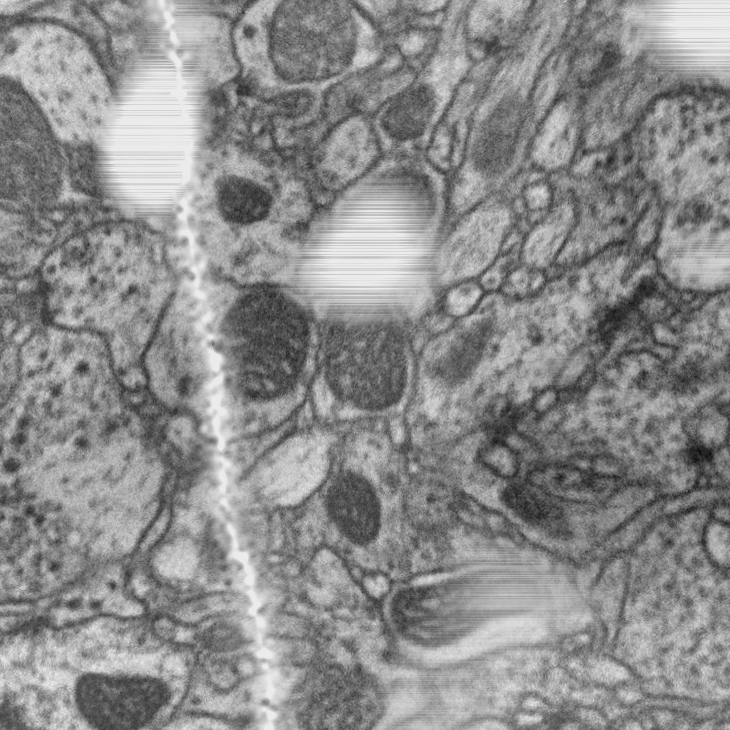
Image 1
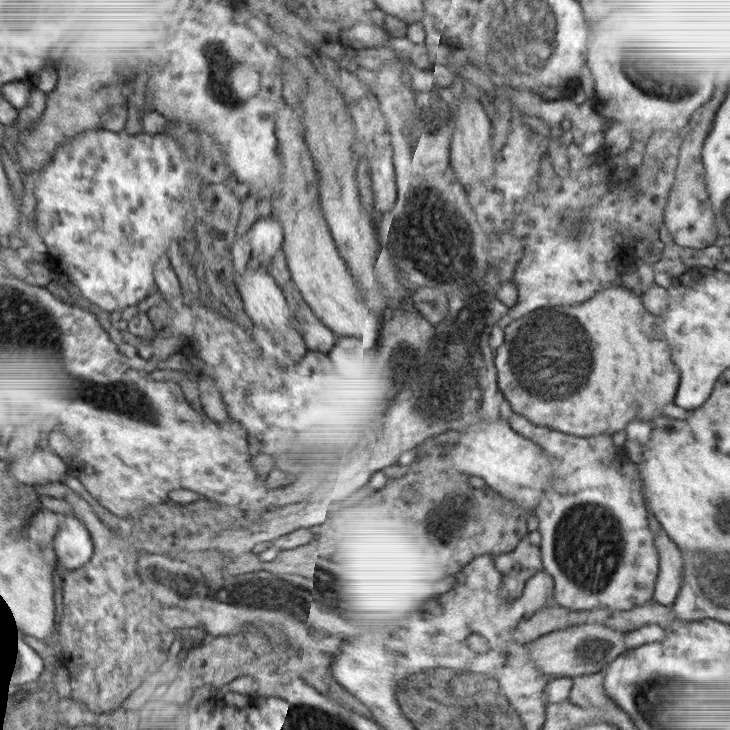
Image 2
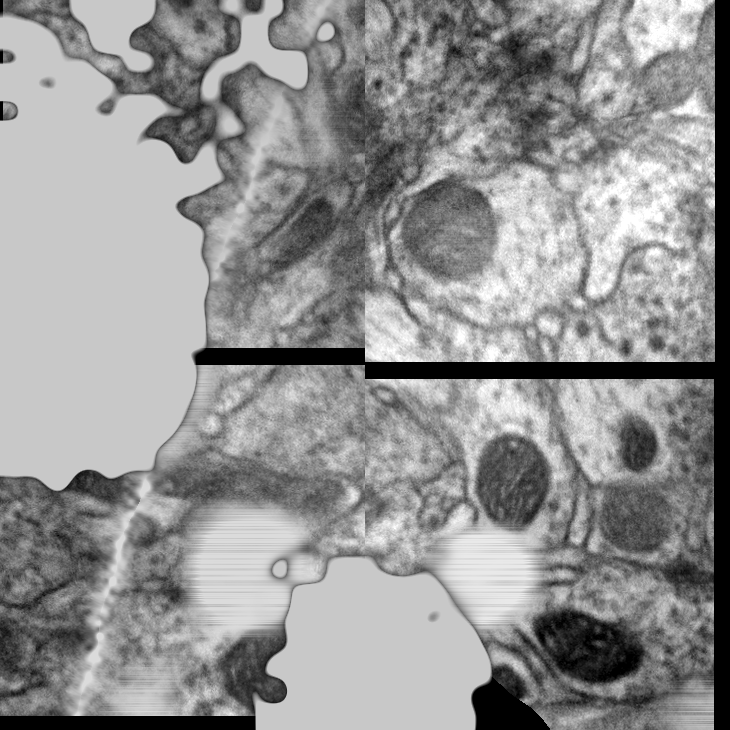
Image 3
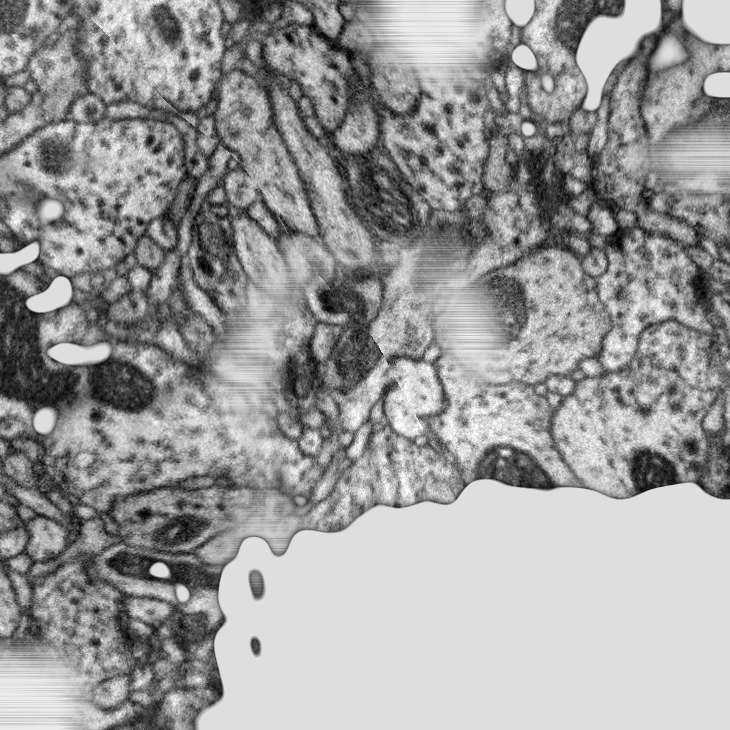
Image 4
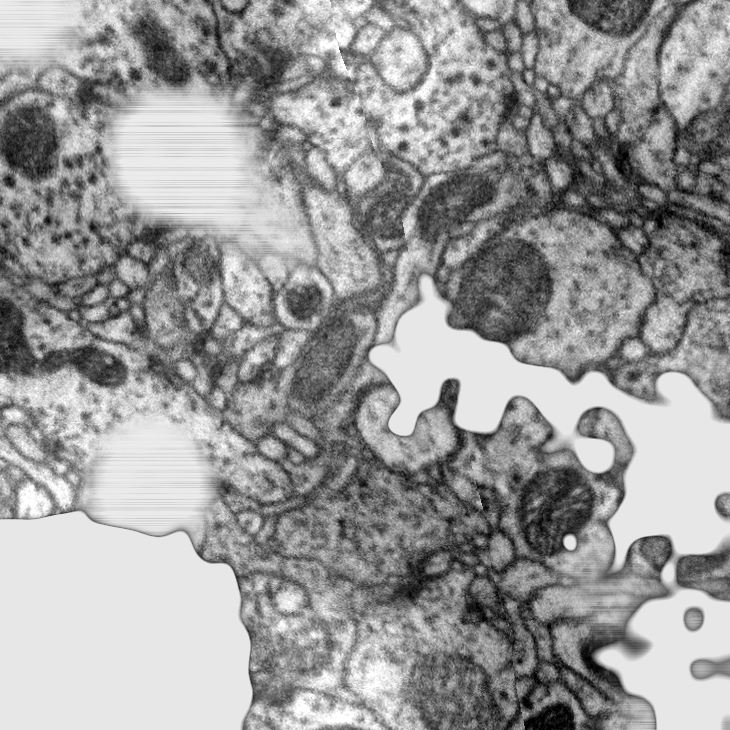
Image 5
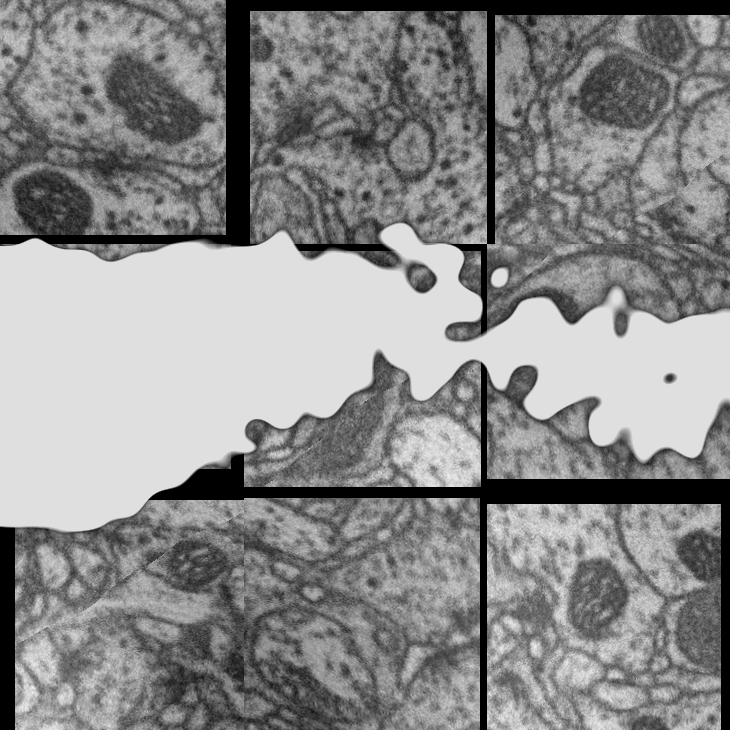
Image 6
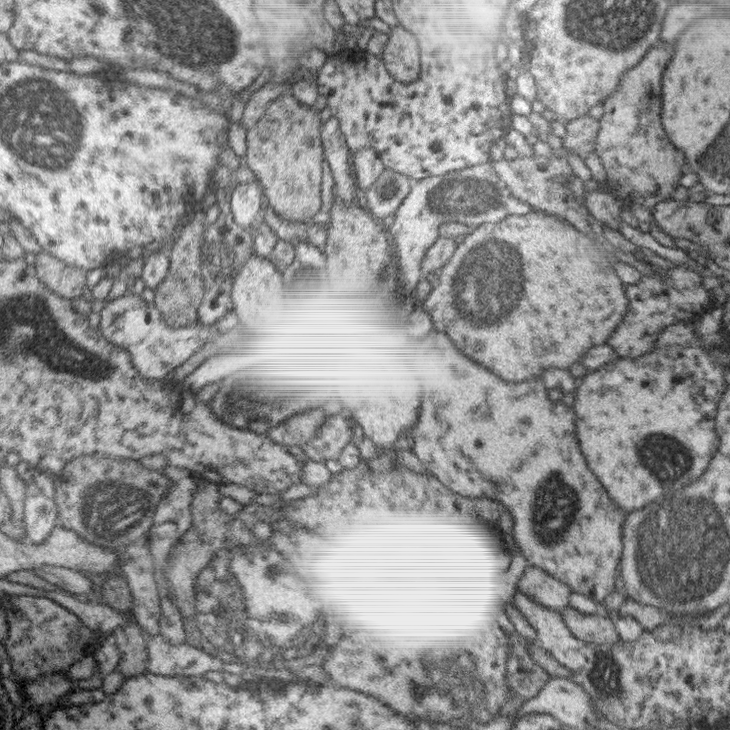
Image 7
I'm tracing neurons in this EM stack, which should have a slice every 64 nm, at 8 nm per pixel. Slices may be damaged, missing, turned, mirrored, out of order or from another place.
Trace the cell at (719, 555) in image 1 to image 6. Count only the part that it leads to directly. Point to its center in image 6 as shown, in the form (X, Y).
(55, 568)

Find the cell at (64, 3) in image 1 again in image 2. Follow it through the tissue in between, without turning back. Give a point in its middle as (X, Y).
(689, 215)

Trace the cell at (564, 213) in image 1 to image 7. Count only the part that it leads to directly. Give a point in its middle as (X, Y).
(260, 300)

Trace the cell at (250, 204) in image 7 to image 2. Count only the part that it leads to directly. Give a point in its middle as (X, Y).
(265, 239)

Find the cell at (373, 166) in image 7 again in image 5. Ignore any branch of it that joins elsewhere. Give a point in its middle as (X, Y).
(367, 173)

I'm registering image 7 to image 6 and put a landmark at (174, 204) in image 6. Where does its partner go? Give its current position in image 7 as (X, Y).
(181, 133)

